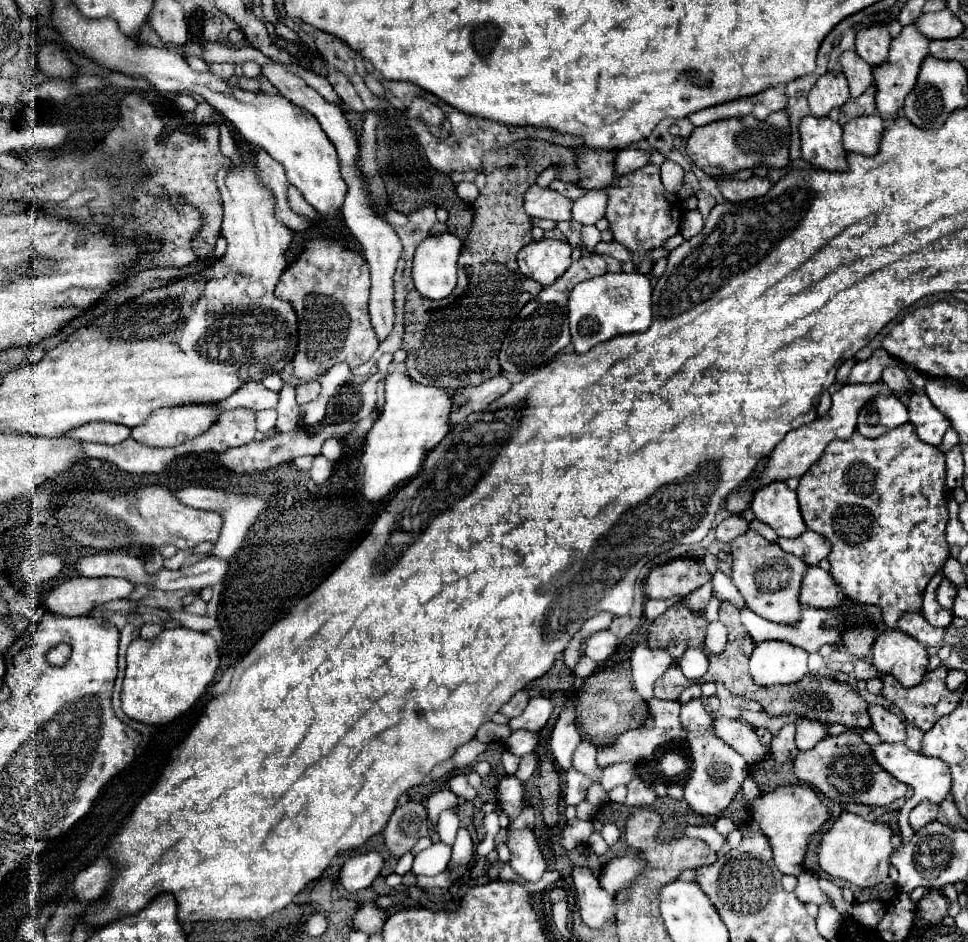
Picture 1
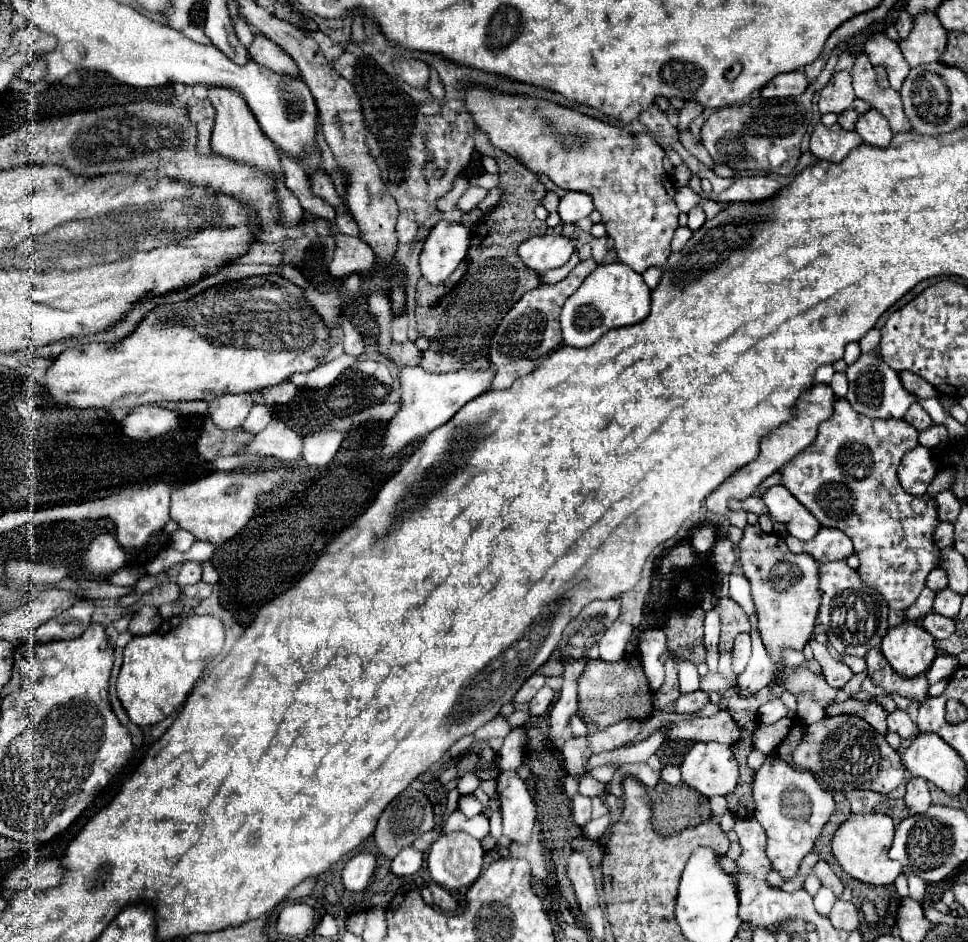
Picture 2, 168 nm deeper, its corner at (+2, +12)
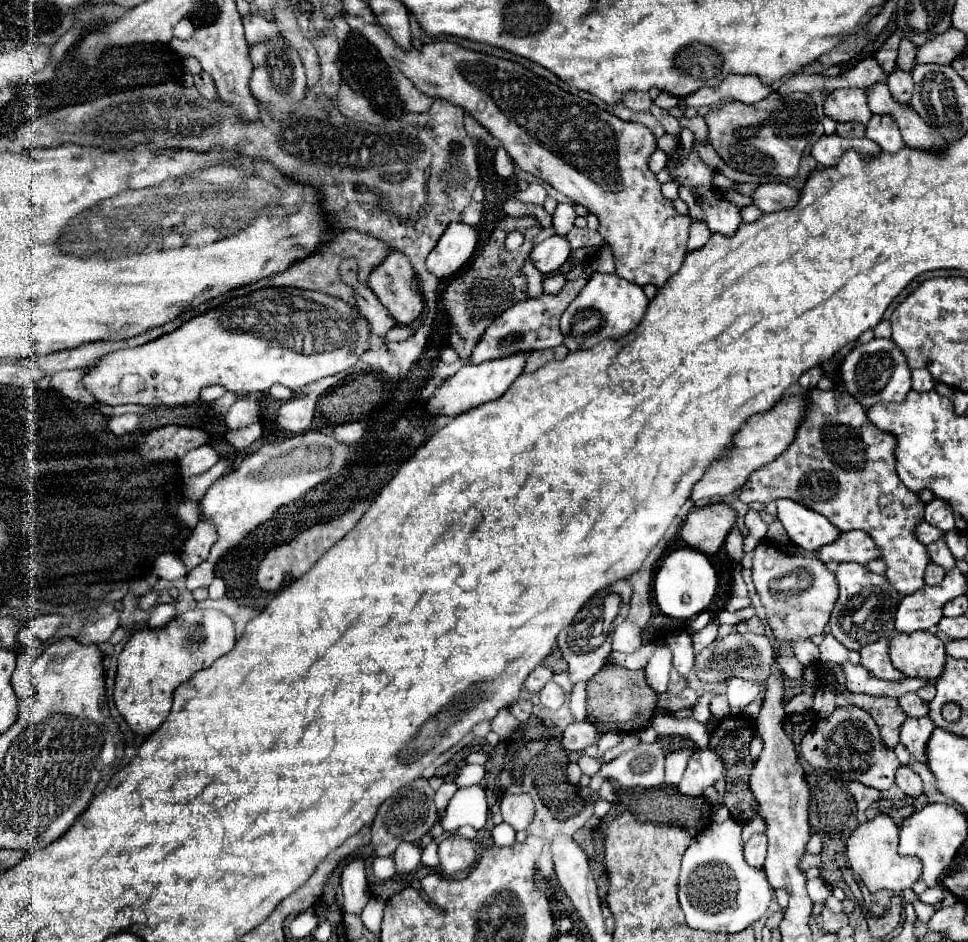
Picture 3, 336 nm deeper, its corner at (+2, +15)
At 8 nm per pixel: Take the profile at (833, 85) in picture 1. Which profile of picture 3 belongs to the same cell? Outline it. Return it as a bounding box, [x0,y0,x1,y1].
[823,89,871,125]

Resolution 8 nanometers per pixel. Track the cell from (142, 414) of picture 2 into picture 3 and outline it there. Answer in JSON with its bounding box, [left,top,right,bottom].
[109,415,141,435]

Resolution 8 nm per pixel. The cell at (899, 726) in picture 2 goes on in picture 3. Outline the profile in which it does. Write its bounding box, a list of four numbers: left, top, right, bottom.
[901,717,935,763]

